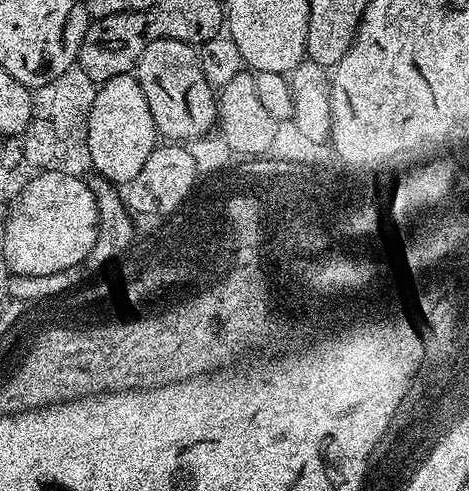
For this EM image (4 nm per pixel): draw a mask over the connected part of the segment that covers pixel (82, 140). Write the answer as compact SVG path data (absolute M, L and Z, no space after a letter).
M74 67L63 71L59 79L51 79L51 83L41 85L35 91L36 116L51 123L55 131L55 168L60 173L84 178L93 169L87 147L87 123L98 88L98 82L92 81L81 68Z

